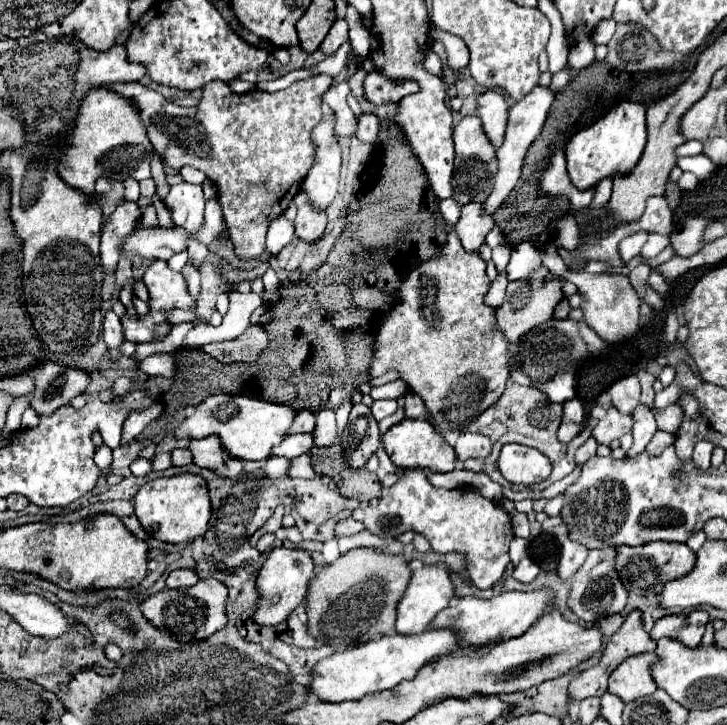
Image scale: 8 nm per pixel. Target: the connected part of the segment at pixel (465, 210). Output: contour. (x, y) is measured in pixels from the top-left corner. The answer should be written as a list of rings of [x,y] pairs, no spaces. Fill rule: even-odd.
[[[470,202],[462,206],[462,216],[458,224],[452,228],[458,238],[462,240],[462,246],[468,248],[468,252],[476,252],[480,244],[484,242],[486,234],[496,226],[494,216],[482,212],[482,204]]]

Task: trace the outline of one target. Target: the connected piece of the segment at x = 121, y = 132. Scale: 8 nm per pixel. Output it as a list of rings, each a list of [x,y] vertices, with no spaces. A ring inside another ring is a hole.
[[[96,88],[94,92],[88,92],[82,100],[58,174],[68,186],[92,194],[94,182],[100,176],[106,176],[110,180],[150,178],[152,154],[154,148],[148,140],[146,126],[142,122],[142,114],[138,106],[130,98],[120,96],[118,92],[110,92],[108,88]]]

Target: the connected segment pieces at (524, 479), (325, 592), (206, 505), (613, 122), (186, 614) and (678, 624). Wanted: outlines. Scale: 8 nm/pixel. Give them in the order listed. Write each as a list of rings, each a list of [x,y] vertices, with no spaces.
[[[504,444],[498,458],[498,470],[512,484],[538,484],[550,474],[550,460],[536,448],[522,444]]]
[[[356,548],[318,572],[308,588],[308,632],[328,644],[368,642],[392,634],[396,606],[412,578],[412,568],[402,554],[386,554],[376,548]]]
[[[180,474],[170,478],[156,478],[146,482],[134,496],[136,516],[148,534],[164,542],[190,542],[208,530],[212,516],[212,504],[208,494],[208,484],[202,476]]]
[[[622,102],[590,128],[574,134],[566,146],[568,176],[578,190],[594,188],[604,178],[628,174],[640,160],[646,144],[646,108],[638,102]]]
[[[206,578],[190,588],[164,588],[160,592],[148,596],[140,604],[140,610],[142,610],[144,618],[150,620],[154,626],[164,628],[180,642],[190,642],[190,640],[202,640],[206,636],[214,634],[218,628],[226,626],[226,622],[228,622],[226,598],[228,598],[226,584],[222,584],[220,580],[214,580],[214,578]]]
[[[692,610],[690,614],[670,614],[670,616],[662,616],[654,624],[654,628],[650,630],[650,636],[654,640],[664,638],[664,636],[674,638],[694,648],[702,640],[706,622],[708,622],[708,612],[704,610]]]

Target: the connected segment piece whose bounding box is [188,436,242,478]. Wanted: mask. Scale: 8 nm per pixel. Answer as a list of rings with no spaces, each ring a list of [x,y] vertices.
[[[208,436],[206,440],[192,440],[188,450],[192,452],[192,462],[196,466],[210,468],[218,476],[232,478],[242,472],[242,462],[226,452],[218,436]]]

